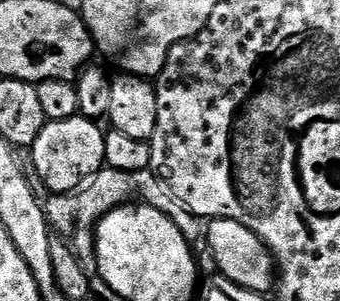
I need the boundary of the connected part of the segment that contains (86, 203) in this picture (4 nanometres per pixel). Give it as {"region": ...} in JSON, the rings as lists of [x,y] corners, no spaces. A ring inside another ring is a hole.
{"region":[[[104,167],[72,193],[48,196],[45,201],[45,208],[47,220],[52,230],[66,238],[79,261],[86,262],[95,247],[93,227],[98,225],[106,213],[111,213],[114,209],[122,209],[123,206],[132,203],[142,203],[161,211],[179,228],[181,235],[196,254],[202,255],[202,253],[208,252],[209,246],[205,236],[204,218],[193,215],[193,211],[186,209],[172,195],[169,187],[163,183],[161,178],[156,173],[151,172],[150,169],[145,171],[117,171]]]}

